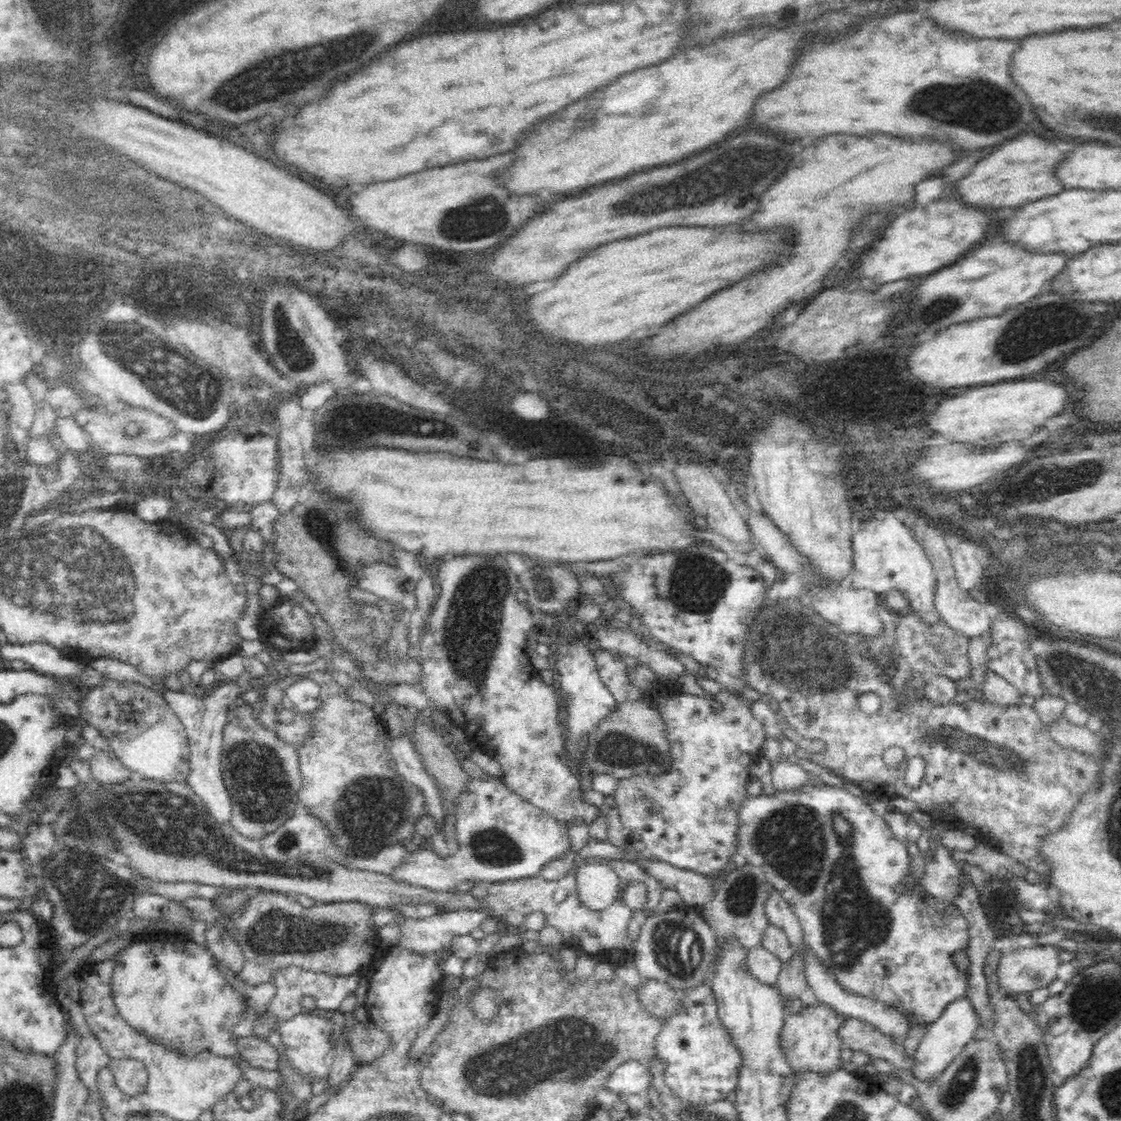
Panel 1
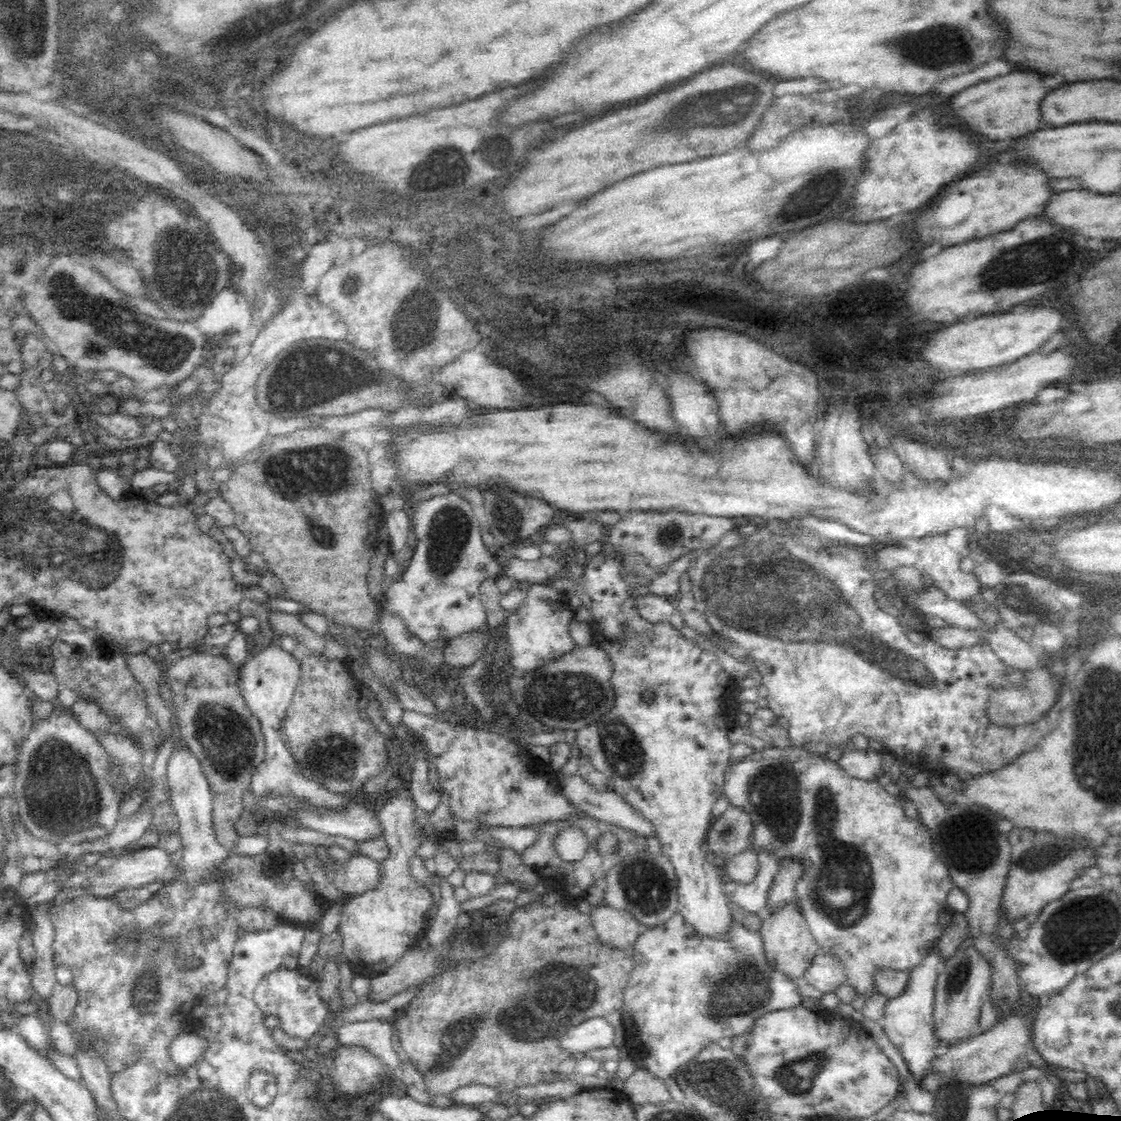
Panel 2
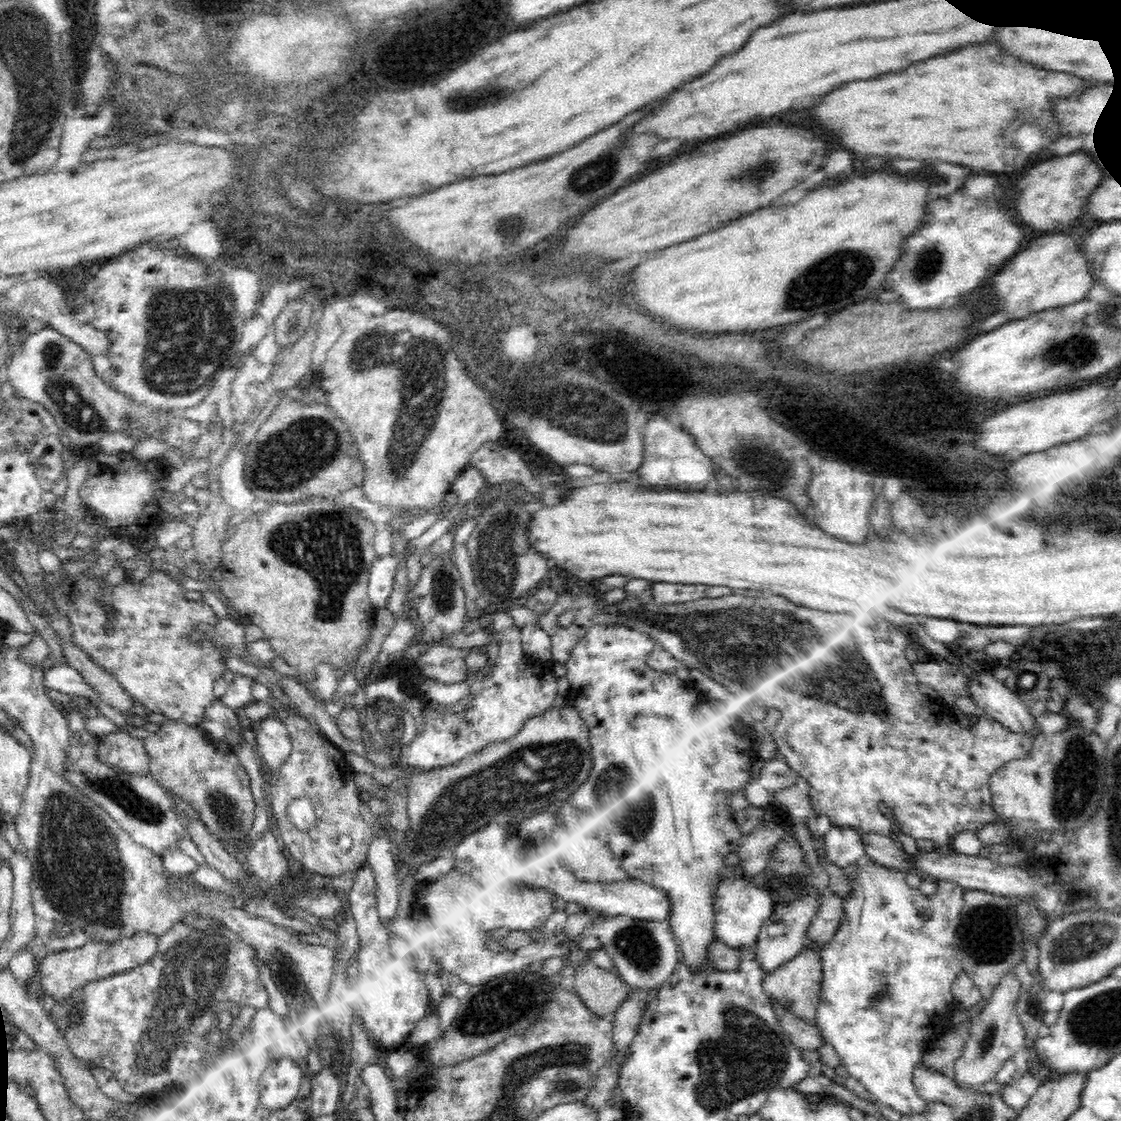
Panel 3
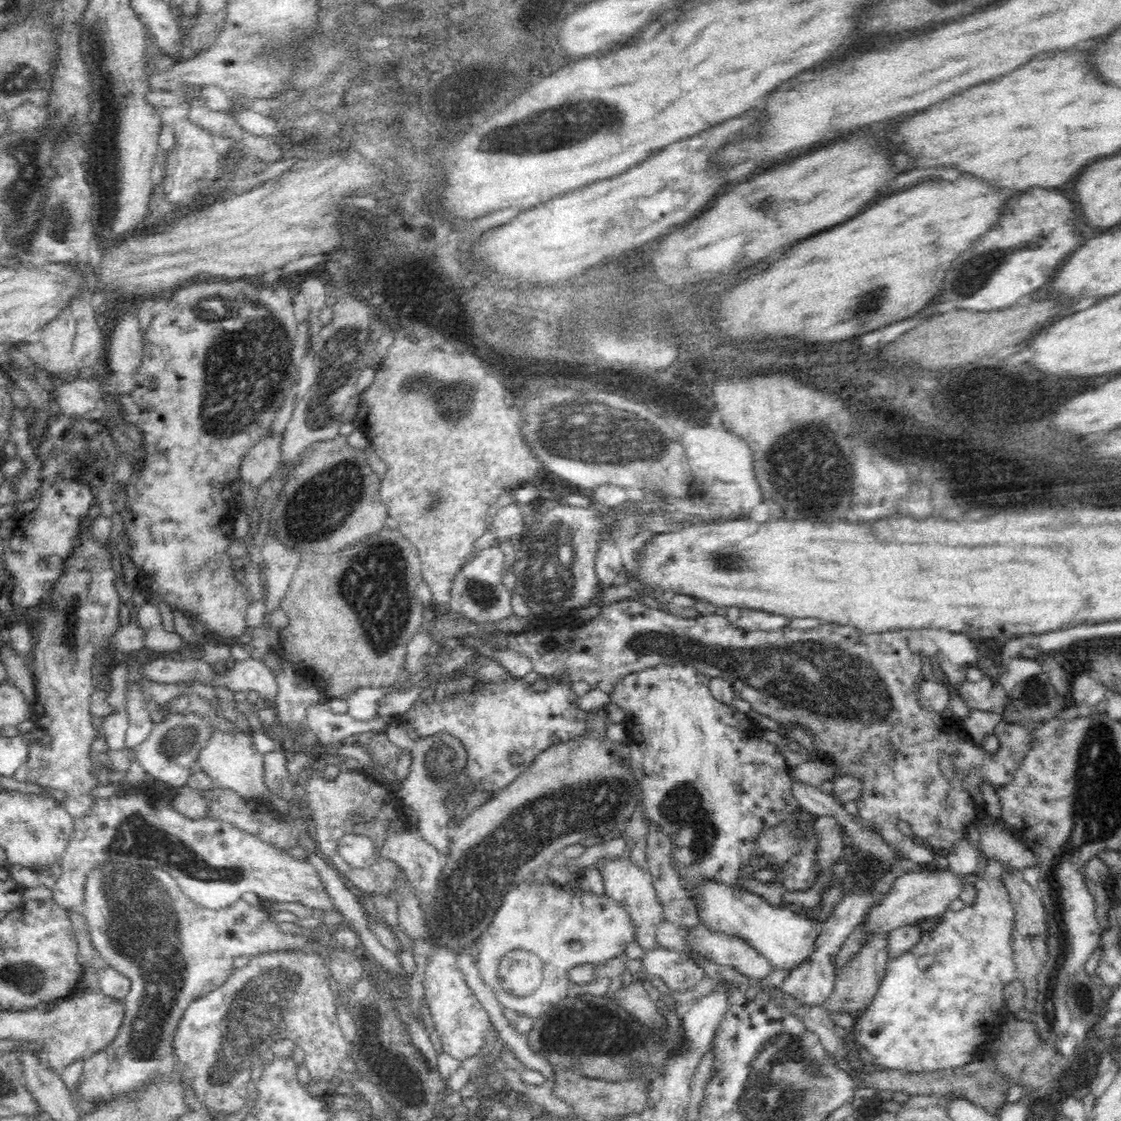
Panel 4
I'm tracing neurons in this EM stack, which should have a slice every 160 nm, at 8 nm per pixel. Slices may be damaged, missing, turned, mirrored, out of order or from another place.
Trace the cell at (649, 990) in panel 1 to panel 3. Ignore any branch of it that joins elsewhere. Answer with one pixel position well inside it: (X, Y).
(602, 992)

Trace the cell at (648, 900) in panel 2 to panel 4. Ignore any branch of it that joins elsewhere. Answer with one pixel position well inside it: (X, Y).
(678, 971)

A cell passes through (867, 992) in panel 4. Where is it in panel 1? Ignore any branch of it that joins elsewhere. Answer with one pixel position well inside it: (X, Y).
(811, 1041)

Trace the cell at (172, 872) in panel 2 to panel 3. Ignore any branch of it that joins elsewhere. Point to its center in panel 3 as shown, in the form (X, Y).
(61, 975)

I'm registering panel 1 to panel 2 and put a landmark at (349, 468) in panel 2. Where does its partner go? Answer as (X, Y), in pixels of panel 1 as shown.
(383, 512)

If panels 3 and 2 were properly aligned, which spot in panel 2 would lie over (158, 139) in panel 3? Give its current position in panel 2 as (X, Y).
(148, 71)

